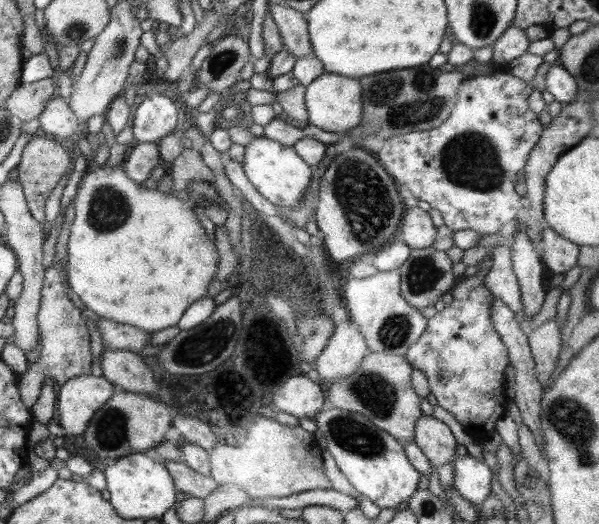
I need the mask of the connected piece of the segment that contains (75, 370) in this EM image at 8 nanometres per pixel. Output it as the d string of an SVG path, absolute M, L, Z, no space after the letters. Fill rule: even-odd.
M52 265L45 270L43 286L41 289L41 302L37 313L37 324L40 331L40 357L32 365L27 367L24 374L19 378L20 401L28 408L28 413L32 409L33 404L38 400L38 396L42 395L42 384L46 378L53 379L56 386L61 386L70 378L78 377L79 375L90 375L92 367L92 353L90 352L90 336L88 328L85 324L86 318L81 314L81 309L78 308L68 294L65 287L65 273L58 265Z

